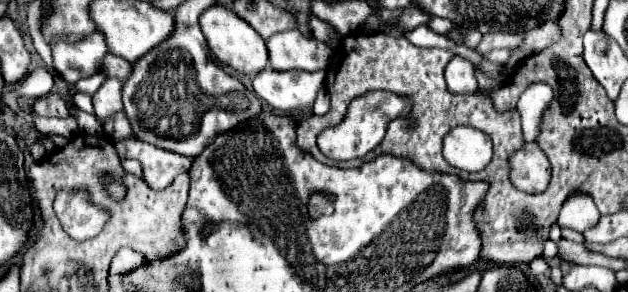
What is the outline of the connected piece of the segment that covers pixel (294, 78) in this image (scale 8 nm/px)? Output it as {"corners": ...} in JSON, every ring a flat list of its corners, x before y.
{"corners":[[266,69,254,75,254,91,272,109,286,113,312,113,316,93,324,87,326,71,274,71]]}

